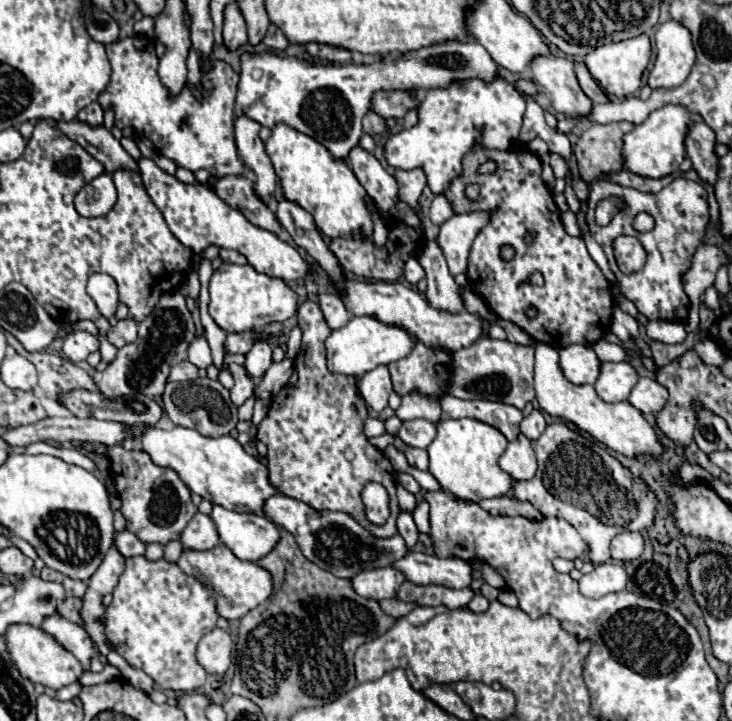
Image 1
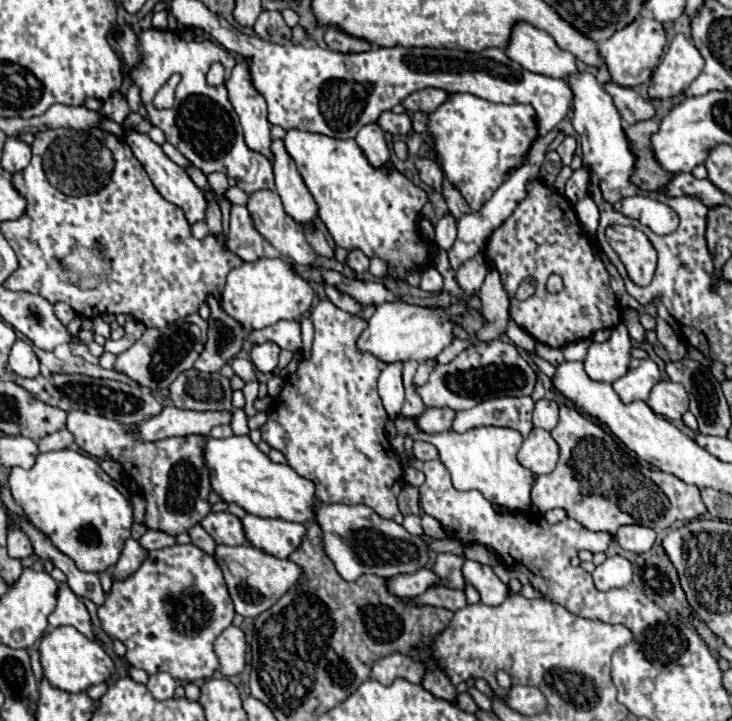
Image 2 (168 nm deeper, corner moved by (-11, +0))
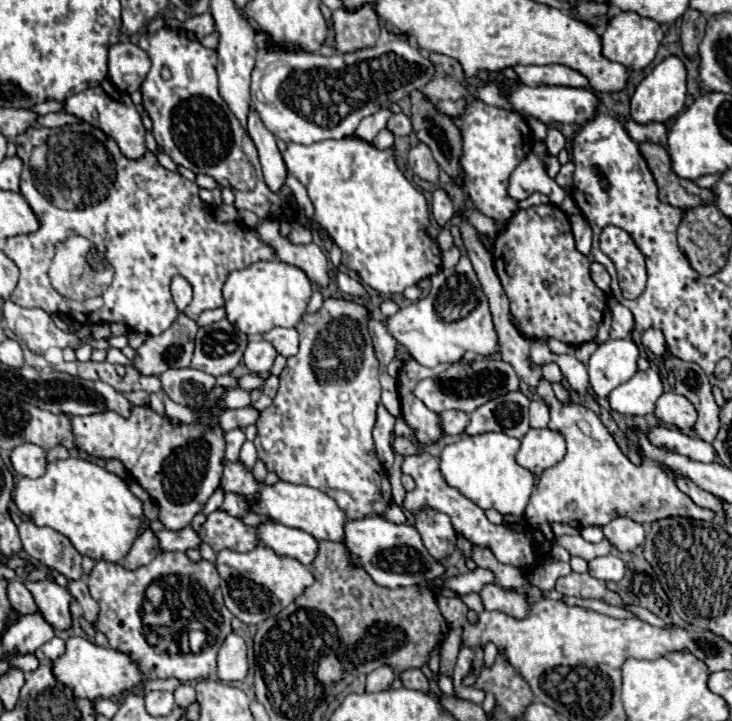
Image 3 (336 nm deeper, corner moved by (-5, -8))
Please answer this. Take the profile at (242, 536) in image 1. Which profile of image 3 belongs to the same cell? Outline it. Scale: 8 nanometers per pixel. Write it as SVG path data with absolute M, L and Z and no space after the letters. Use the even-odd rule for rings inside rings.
M258 524L256 536L260 544L272 548L278 556L296 558L304 566L310 566L318 552L318 542L310 534L298 532L298 528L286 528L284 524Z

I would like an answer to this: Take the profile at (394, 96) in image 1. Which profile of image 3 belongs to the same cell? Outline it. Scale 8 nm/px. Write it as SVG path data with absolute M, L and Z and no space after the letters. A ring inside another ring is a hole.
M430 54L430 60L434 60L442 72L450 72L450 80L442 80L442 76L438 76L438 80L432 80L426 84L426 88L422 88L422 94L436 106L440 114L458 116L458 112L462 112L462 108L472 100L470 88L462 84L462 80L466 80L462 66L442 54Z

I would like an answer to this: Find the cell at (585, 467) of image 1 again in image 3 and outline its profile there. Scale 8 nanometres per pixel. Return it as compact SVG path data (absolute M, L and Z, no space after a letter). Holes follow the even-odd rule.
M540 378L536 392L550 408L548 428L562 434L566 440L566 456L556 466L548 468L536 482L536 490L530 496L526 508L526 522L538 526L542 522L564 522L574 526L574 522L584 526L606 526L618 516L628 516L638 524L652 524L664 518L694 518L710 520L714 514L698 508L684 492L678 490L676 482L656 464L634 466L616 446L614 438L608 434L600 418L578 404L560 402L546 378Z

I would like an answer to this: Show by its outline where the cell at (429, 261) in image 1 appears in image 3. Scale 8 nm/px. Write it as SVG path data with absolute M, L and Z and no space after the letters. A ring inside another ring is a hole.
M438 188L434 192L434 202L432 202L432 216L438 222L438 226L446 226L450 222L450 218L454 216L454 206L452 200L448 198L448 194Z

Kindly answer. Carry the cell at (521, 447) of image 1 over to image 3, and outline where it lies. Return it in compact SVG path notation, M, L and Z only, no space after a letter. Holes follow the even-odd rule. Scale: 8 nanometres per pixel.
M530 428L528 434L522 438L516 462L538 478L546 468L562 460L564 454L566 454L566 444L558 432L552 432L548 428L544 430Z

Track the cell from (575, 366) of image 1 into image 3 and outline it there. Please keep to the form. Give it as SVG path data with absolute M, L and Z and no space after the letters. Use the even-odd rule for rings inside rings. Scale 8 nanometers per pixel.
M608 340L596 348L588 360L590 386L596 396L606 398L616 386L628 382L636 368L640 352L632 340Z

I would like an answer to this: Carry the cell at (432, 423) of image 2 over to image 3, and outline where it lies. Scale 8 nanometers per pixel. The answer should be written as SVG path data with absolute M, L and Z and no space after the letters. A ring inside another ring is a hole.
M446 410L440 414L440 428L442 434L460 434L462 428L468 424L468 414L458 410Z

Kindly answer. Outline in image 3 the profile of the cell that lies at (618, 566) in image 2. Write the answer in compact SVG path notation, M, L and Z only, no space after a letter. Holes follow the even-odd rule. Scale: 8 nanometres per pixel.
M602 556L602 558L594 558L588 564L588 574L600 582L620 582L624 578L626 566L618 556Z

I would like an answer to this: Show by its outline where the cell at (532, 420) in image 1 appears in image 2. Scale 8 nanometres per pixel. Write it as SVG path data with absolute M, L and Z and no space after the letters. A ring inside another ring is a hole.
M546 398L538 400L534 408L534 426L550 432L556 424L558 424L558 404Z

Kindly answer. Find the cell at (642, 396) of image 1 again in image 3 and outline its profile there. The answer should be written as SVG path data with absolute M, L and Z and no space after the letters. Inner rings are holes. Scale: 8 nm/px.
M664 392L654 408L654 416L662 420L668 426L680 428L684 434L688 434L694 426L696 420L696 410L694 406L680 394L674 392Z

